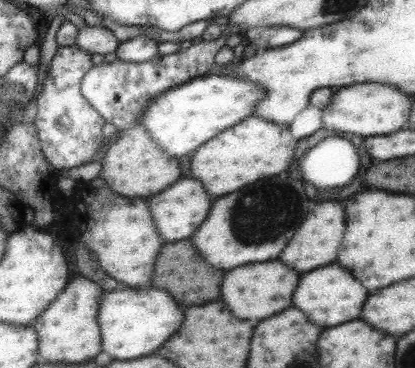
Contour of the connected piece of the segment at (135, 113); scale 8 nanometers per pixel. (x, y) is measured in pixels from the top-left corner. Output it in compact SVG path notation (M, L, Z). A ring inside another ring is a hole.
M227 24L222 27L222 35L217 40L193 43L186 50L180 49L168 56L158 54L147 62L132 63L118 58L111 63L103 61L85 74L80 86L81 92L106 122L114 124L119 133L126 131L143 118L149 104L163 92L191 79L207 76L215 66L216 55L224 48L229 36L240 31L237 26Z

